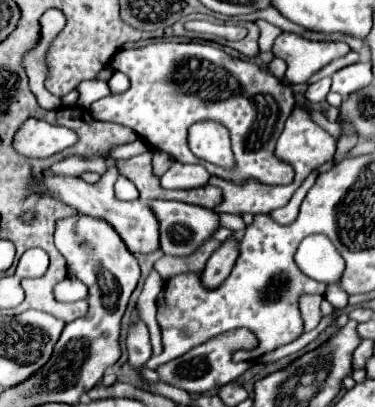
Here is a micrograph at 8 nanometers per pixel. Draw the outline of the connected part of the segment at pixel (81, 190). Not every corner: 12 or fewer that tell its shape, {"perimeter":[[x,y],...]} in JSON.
{"perimeter":[[118,168],[96,184],[32,176],[30,192],[114,226],[132,254],[160,248],[158,220],[142,200],[114,196]]}

